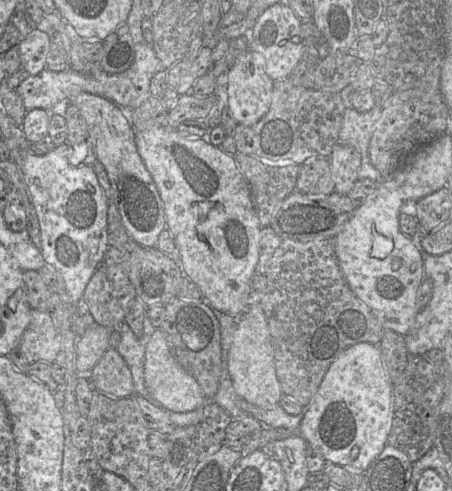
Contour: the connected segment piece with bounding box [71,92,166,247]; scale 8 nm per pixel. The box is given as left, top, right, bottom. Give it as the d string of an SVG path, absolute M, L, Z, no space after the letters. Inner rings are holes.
M83 92L71 102L85 120L96 160L104 167L121 222L130 237L142 247L156 247L158 236L166 228L164 207L157 187L139 155L136 129L128 112L109 99Z

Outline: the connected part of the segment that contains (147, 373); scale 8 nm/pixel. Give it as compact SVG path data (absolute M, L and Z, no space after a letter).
M155 329L146 346L144 378L150 397L165 410L190 412L207 402L198 382L175 358L160 329Z

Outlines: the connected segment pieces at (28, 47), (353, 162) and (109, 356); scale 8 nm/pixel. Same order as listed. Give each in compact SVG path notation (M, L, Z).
M38 28L32 29L18 45L22 70L30 75L39 74L44 70L50 47L50 36Z
M336 143L328 157L331 176L335 184L335 192L347 195L359 179L361 154L353 146Z
M108 348L92 369L97 390L113 397L134 396L134 383L129 366L115 348Z

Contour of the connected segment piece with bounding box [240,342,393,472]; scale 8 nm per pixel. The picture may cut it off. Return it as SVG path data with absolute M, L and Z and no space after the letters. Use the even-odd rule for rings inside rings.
M362 342L357 343L343 352L339 354L339 356L333 361L333 363L330 365L329 369L327 370L320 386L313 397L310 404L304 408L304 411L302 413L302 421L298 427L298 429L285 429L285 428L273 428L273 427L264 427L261 430L258 430L256 432L253 432L251 435L246 437L246 443L243 445L243 447L240 449L242 452L242 455L248 455L251 452L260 449L262 446L266 445L269 442L275 442L277 440L281 440L284 438L289 437L292 434L298 434L302 436L309 445L311 445L324 459L326 462L331 462L333 464L340 465L346 469L351 469L351 471L364 471L366 470L369 465L372 463L372 461L382 452L384 447L387 445L387 439L391 430L392 425L392 419L393 419L393 408L392 408L392 382L389 377L387 368L384 364L384 360L382 357L382 353L380 351L380 348L378 345L371 344L368 342ZM353 451L358 451L358 456L356 459L352 459L351 455Z

